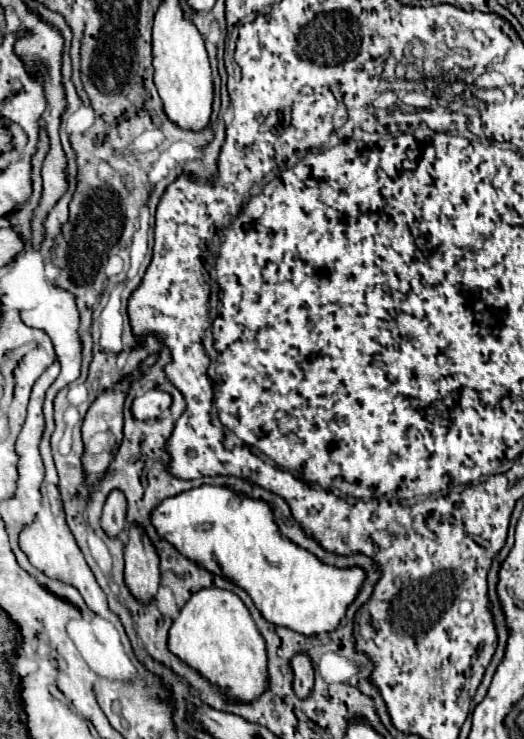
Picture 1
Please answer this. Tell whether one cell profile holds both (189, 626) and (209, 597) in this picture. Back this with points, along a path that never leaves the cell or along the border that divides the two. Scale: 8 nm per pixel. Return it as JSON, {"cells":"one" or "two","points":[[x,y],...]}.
{"cells":"one","points":[[202,614]]}

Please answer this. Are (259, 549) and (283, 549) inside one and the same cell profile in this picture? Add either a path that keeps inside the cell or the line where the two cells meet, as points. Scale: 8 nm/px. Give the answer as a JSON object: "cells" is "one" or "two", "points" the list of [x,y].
{"cells":"one","points":[[267,549]]}

